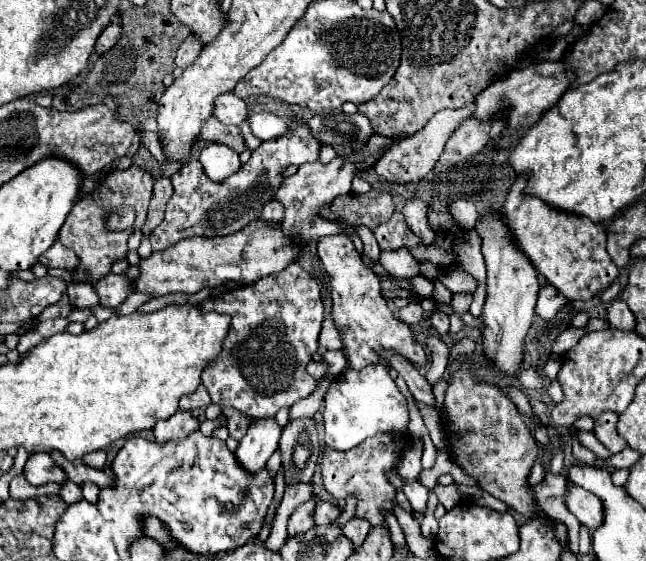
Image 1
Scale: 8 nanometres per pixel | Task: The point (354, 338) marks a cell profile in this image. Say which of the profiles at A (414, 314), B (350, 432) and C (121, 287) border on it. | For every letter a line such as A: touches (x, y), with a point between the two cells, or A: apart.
A: touches (404, 322)
B: touches (364, 366)
C: apart

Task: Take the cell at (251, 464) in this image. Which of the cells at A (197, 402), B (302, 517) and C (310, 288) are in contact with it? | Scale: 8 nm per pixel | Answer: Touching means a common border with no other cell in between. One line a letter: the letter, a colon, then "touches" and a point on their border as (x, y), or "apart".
A: apart
B: apart
C: touches (263, 418)

